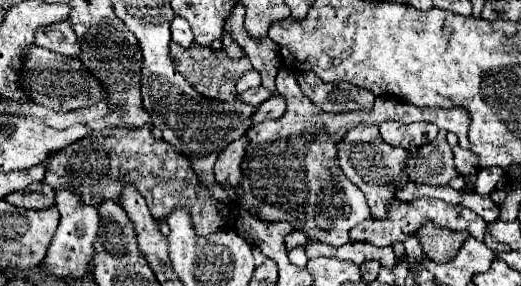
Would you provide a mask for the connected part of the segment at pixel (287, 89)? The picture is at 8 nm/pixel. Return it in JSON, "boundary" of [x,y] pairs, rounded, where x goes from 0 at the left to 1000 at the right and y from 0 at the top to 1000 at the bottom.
{"boundary":[[[545,238],[534,245],[530,308],[545,329],[553,364],[549,399],[537,420],[507,427],[484,441],[472,476],[480,503],[472,517],[468,573],[464,573],[464,657],[468,678],[461,713],[480,734],[484,720],[495,734],[503,769],[534,776],[549,769],[568,804],[610,832],[626,853],[664,853],[668,811],[691,783],[695,769],[710,762],[710,727],[699,699],[699,678],[653,601],[645,573],[645,490],[660,476],[660,455],[679,448],[683,434],[710,420],[710,434],[729,434],[737,420],[764,420],[775,434],[787,427],[829,427],[856,462],[871,462],[887,517],[902,517],[898,497],[898,441],[902,399],[887,371],[871,378],[806,378],[787,357],[772,357],[764,343],[726,336],[710,385],[683,385],[664,399],[637,399],[607,378],[607,364],[580,329],[564,259]]]}

